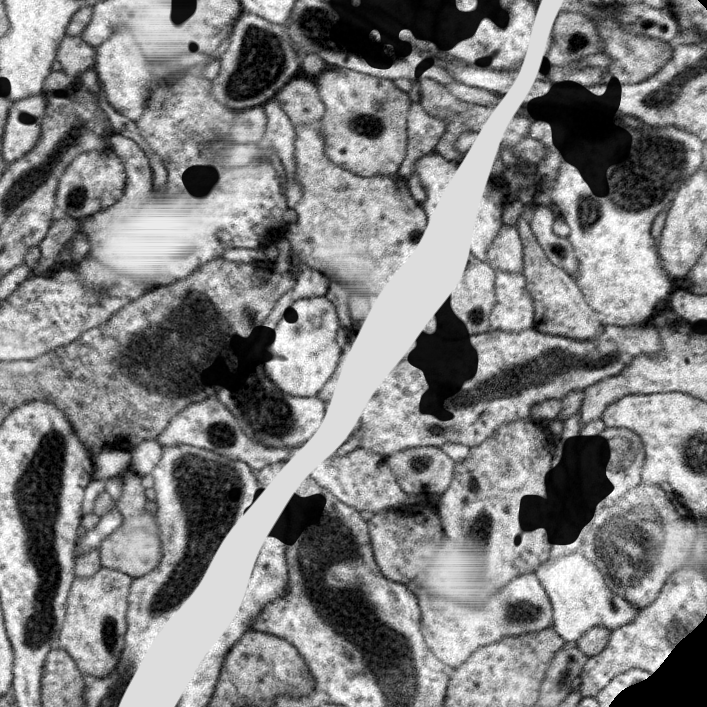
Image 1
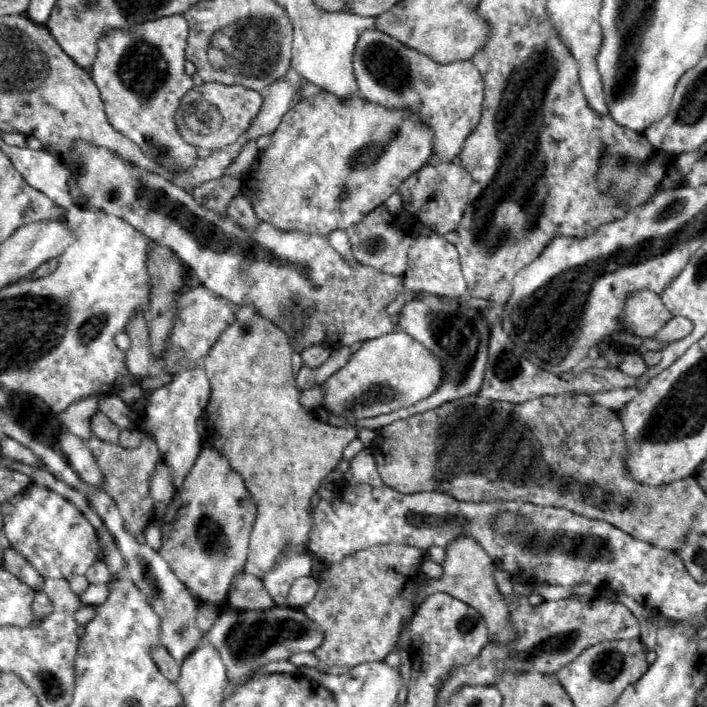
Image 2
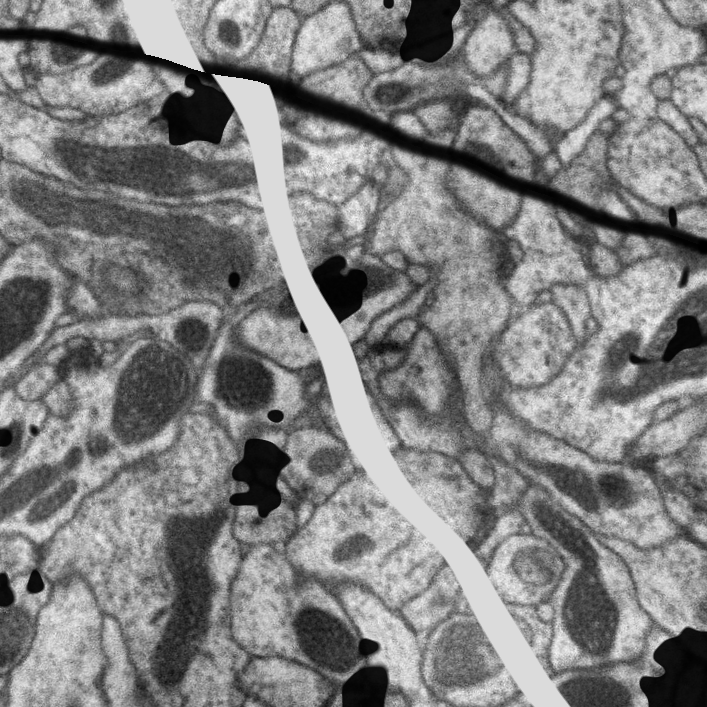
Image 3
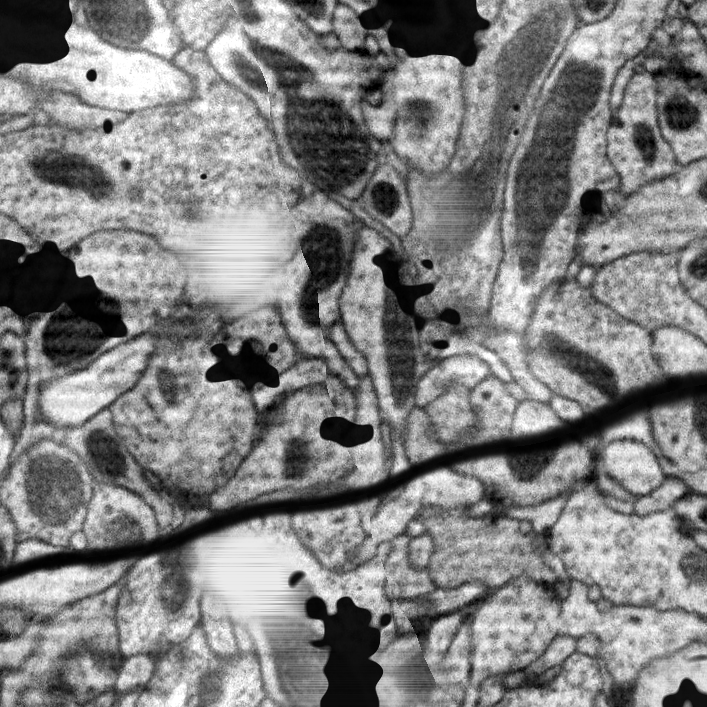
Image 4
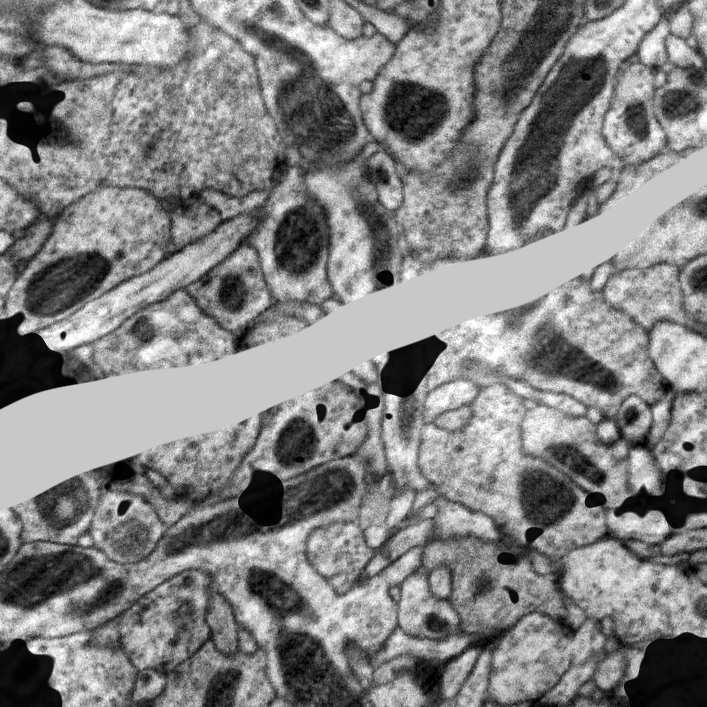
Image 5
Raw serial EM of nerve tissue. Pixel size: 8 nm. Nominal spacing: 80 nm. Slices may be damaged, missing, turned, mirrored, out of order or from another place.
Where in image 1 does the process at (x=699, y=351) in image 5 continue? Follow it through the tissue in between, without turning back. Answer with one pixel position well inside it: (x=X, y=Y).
(x=125, y=70)

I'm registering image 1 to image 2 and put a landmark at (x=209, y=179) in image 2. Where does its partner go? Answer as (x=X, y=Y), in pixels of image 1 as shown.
(x=579, y=408)

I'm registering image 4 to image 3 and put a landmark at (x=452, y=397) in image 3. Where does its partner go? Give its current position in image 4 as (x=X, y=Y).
(x=296, y=472)

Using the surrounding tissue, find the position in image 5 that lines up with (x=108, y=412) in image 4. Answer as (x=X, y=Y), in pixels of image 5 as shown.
(x=85, y=350)

